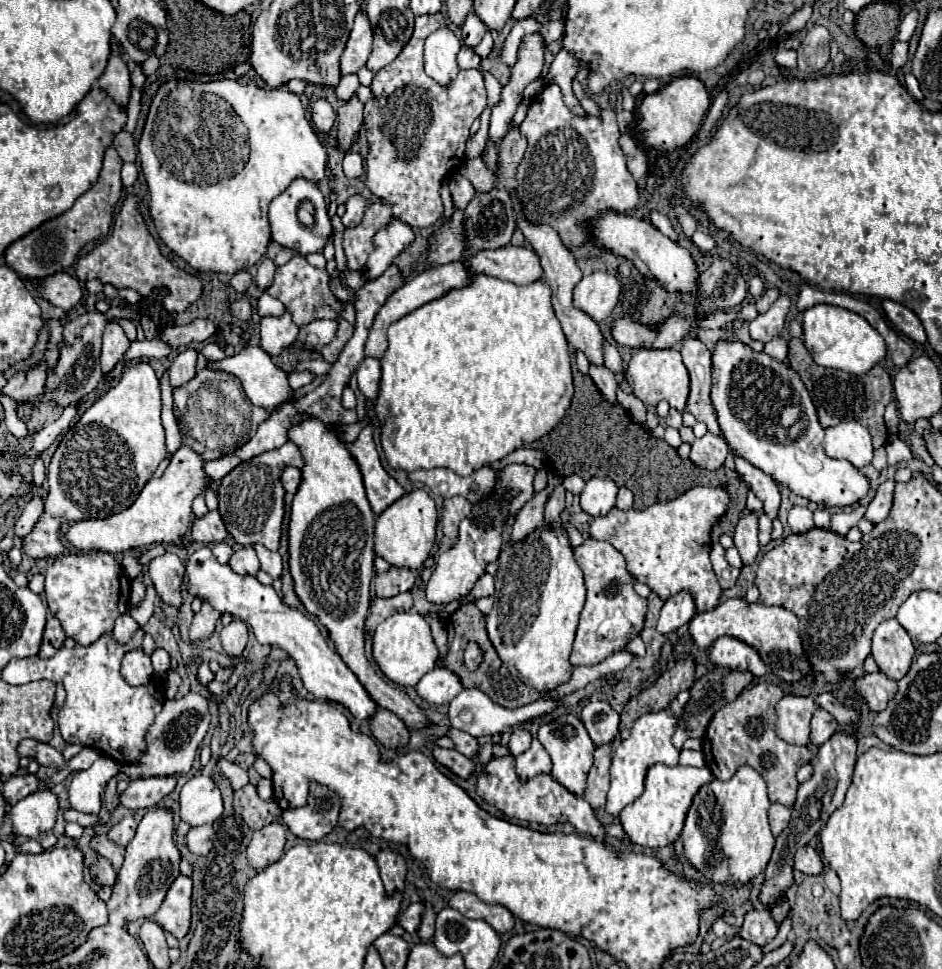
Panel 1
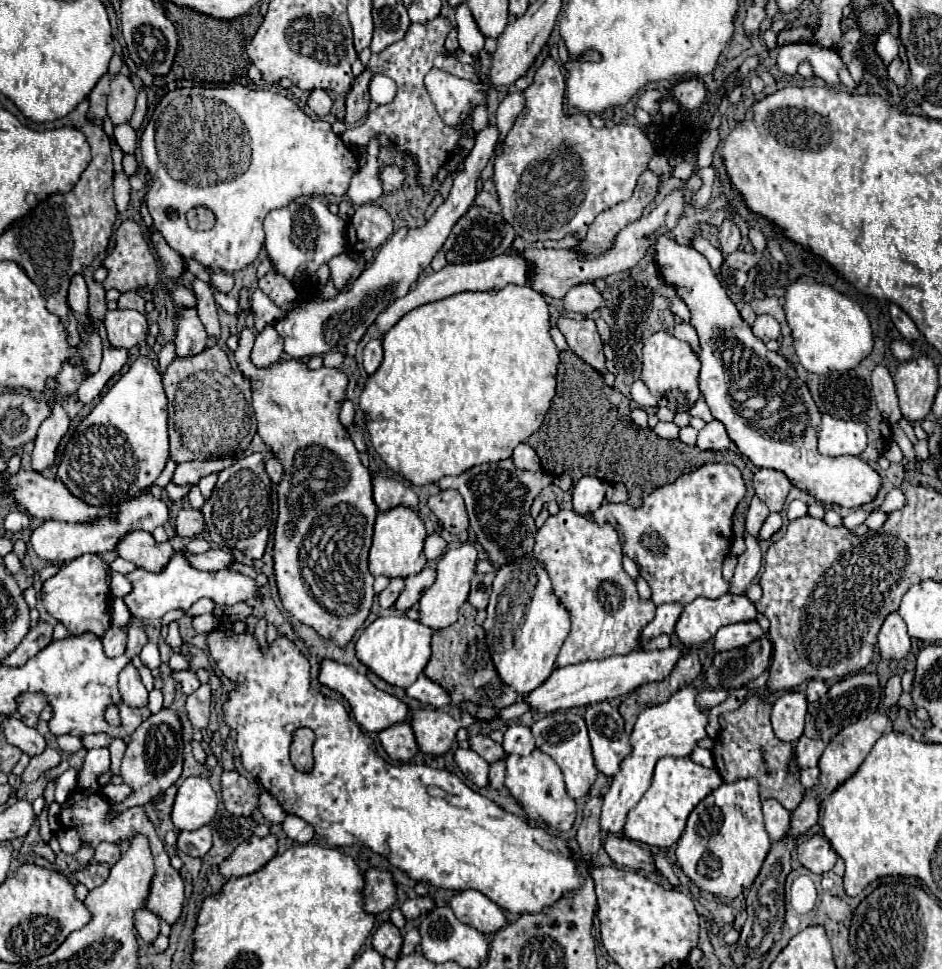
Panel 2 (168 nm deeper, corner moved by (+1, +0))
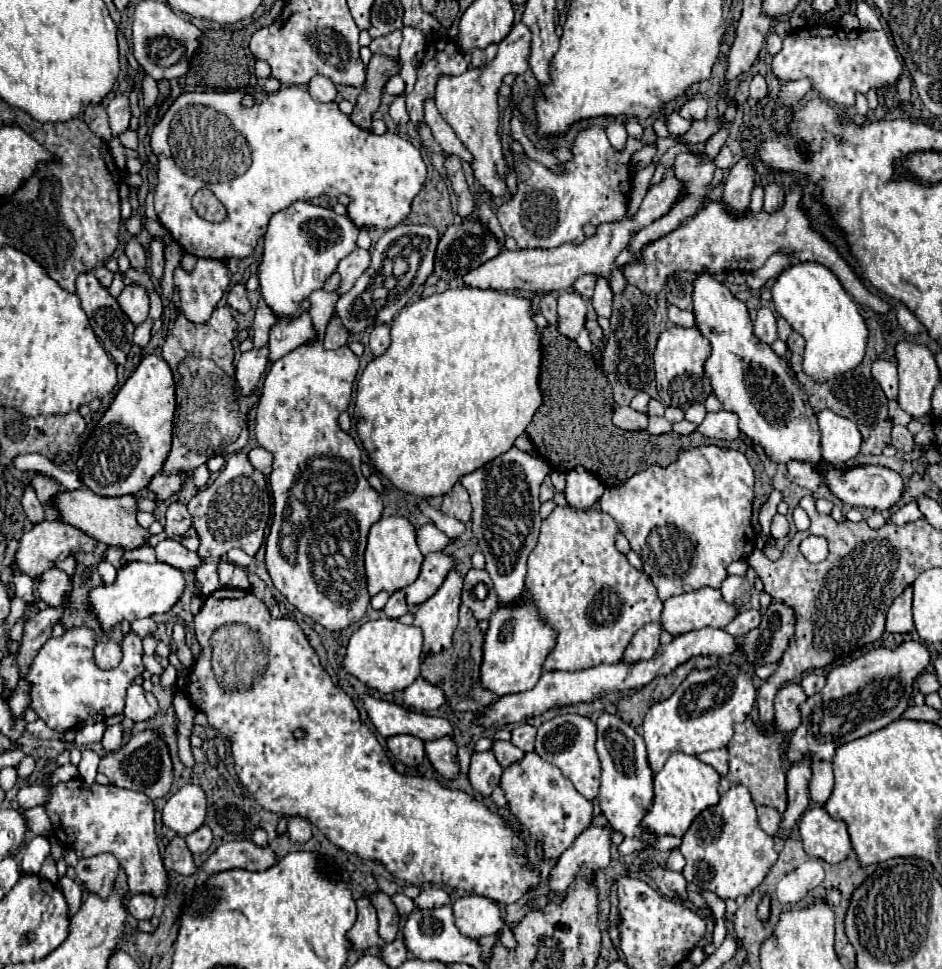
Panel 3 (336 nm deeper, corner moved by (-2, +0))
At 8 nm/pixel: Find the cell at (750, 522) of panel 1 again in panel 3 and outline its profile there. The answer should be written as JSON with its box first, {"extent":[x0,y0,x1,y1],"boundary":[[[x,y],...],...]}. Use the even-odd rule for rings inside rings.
{"extent":[720,575,750,609],"boundary":[[[730,575],[728,579],[724,579],[720,591],[724,601],[734,605],[736,609],[742,609],[750,601],[750,583],[746,581],[746,577]]]}

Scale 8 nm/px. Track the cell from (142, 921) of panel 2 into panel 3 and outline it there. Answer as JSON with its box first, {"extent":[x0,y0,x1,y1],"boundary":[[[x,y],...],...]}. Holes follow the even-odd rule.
{"extent":[128,893,154,919],"boundary":[[[138,893],[138,895],[132,895],[128,899],[128,911],[136,917],[136,919],[150,919],[154,915],[154,895],[148,895],[148,893]]]}

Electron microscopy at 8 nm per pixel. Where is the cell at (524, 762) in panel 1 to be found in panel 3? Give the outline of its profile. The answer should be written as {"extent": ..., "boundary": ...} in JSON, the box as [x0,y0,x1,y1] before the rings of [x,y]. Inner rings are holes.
{"extent":[500,753,592,861],"boundary":[[[526,753],[520,763],[506,767],[500,787],[508,799],[510,813],[530,831],[532,839],[542,843],[542,861],[560,857],[592,823],[592,801],[584,799],[558,767],[552,767],[536,753]]]}

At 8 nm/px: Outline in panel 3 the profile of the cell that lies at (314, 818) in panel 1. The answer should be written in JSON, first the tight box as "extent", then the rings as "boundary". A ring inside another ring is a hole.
{"extent":[288,817,312,843],"boundary":[[[290,817],[288,819],[288,835],[290,835],[292,841],[306,843],[312,837],[308,819],[304,819],[304,817]]]}

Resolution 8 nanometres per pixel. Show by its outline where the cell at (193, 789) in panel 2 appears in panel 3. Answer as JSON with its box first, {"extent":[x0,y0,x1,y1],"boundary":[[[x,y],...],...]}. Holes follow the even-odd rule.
{"extent":[162,785,206,835],"boundary":[[[184,785],[162,809],[162,821],[178,835],[190,835],[204,823],[206,797],[198,785]]]}

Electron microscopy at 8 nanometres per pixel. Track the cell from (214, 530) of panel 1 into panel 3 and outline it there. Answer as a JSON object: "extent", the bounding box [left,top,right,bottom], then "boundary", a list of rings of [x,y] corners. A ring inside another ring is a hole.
{"extent":[164,501,192,537],"boundary":[[[174,501],[168,511],[166,511],[166,525],[164,525],[164,533],[168,537],[182,537],[188,529],[190,529],[192,517],[188,515],[188,509],[184,503]]]}

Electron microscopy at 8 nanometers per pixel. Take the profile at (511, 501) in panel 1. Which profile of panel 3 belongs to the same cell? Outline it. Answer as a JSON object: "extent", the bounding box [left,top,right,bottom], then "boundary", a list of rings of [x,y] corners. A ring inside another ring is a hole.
{"extent":[414,569,464,657],"boundary":[[[454,569],[454,571],[448,573],[442,587],[428,601],[418,605],[418,611],[414,613],[414,625],[424,631],[424,653],[422,653],[422,657],[426,657],[428,653],[440,653],[440,651],[444,651],[452,645],[452,633],[458,625],[458,607],[460,607],[462,583],[464,583],[462,575]]]}

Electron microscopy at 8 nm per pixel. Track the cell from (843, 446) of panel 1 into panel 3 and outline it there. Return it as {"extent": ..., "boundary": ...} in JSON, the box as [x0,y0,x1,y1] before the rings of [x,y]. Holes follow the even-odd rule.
{"extent":[816,409,862,469],"boundary":[[[830,409],[820,411],[816,419],[818,419],[818,429],[820,429],[822,461],[836,469],[842,469],[852,457],[860,453],[862,435],[856,423],[852,423],[846,417],[836,415]]]}

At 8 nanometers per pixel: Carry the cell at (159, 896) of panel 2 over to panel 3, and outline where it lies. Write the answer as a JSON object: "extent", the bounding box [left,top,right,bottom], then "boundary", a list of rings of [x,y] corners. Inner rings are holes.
{"extent":[42,773,168,897],"boundary":[[[50,773],[42,779],[42,785],[50,795],[44,809],[50,817],[54,835],[64,849],[72,849],[78,859],[112,853],[126,871],[132,895],[150,893],[160,897],[166,893],[168,873],[164,869],[154,833],[154,807],[142,791],[120,789],[116,785],[88,785],[80,777],[54,785],[50,783]]]}

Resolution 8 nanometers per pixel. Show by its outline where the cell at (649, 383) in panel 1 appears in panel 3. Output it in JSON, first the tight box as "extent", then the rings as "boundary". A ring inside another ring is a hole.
{"extent":[654,327,712,409],"boundary":[[[672,327],[666,329],[656,345],[654,351],[654,371],[656,371],[656,383],[658,383],[658,395],[664,401],[664,405],[688,409],[692,403],[704,403],[708,395],[712,393],[710,379],[704,373],[704,361],[710,355],[710,341],[700,333],[700,329],[694,327]]]}

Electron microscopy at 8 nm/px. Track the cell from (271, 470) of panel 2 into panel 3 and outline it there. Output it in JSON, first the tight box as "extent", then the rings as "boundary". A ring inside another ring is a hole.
{"extent":[248,447,272,475],"boundary":[[[254,447],[248,453],[248,459],[250,459],[252,467],[258,469],[258,471],[262,471],[264,475],[268,475],[268,471],[272,471],[272,453],[264,451],[262,447]]]}

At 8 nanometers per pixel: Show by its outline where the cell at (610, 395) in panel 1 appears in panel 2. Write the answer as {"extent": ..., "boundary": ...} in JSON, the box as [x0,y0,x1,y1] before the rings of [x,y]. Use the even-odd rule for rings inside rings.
{"extent":[557,317,605,375],"boundary":[[[559,317],[557,327],[565,335],[571,351],[603,375],[605,373],[605,355],[603,355],[603,345],[601,345],[595,321]]]}

